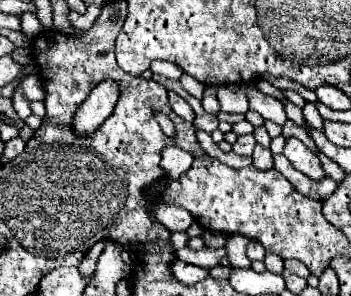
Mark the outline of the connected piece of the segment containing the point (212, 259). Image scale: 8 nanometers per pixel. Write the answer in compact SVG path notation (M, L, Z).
M184 247L184 249L176 251L176 255L184 263L192 263L192 265L198 265L198 267L214 267L226 256L226 250L224 247L219 249L204 247L200 251L194 251L190 247Z

